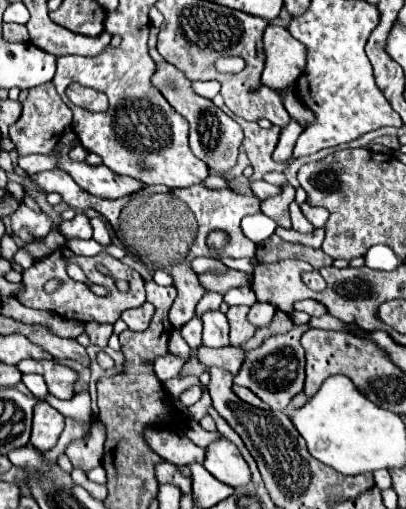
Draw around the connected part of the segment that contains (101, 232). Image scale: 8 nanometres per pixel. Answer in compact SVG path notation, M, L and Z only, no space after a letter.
M91 218L91 226L93 226L93 238L95 238L97 242L101 242L101 244L109 244L109 242L111 242L107 224L105 224L101 218Z

